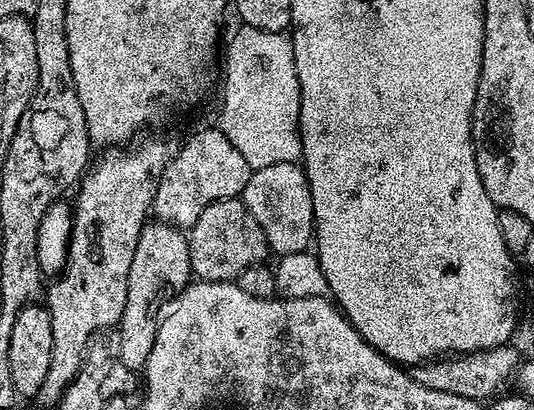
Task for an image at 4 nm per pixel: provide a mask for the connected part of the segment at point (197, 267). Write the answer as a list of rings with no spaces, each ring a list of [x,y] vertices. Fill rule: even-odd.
[[[233,198],[210,202],[198,217],[198,222],[187,233],[192,276],[201,280],[235,281],[236,275],[248,266],[263,264],[269,259],[270,249],[264,231],[248,214],[243,199]]]

